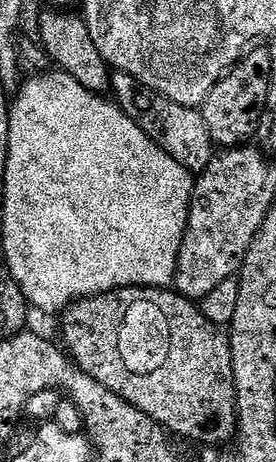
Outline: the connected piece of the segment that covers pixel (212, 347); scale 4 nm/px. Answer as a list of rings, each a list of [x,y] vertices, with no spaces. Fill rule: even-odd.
[[[142,287],[138,294],[146,302],[154,302],[162,310],[162,318],[173,324],[175,347],[174,354],[170,354],[170,366],[161,378],[150,378],[142,386],[126,386],[126,394],[130,394],[127,402],[173,435],[206,444],[222,444],[231,439],[237,429],[237,410],[229,335],[212,324],[197,303],[173,289]]]

